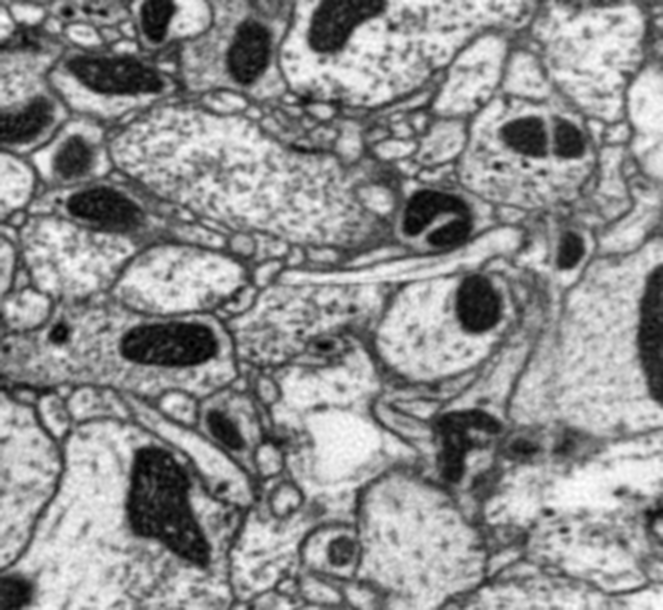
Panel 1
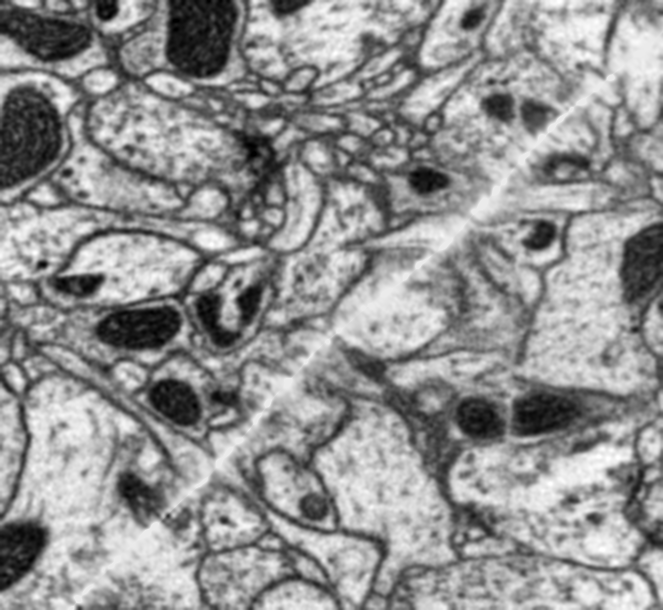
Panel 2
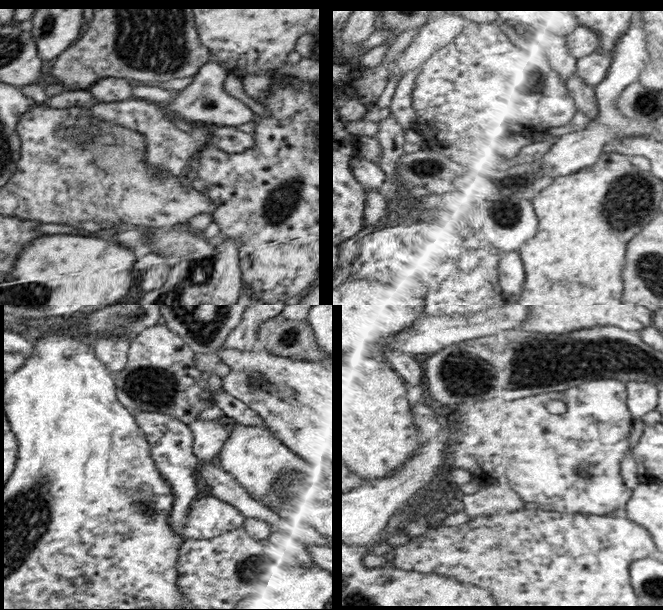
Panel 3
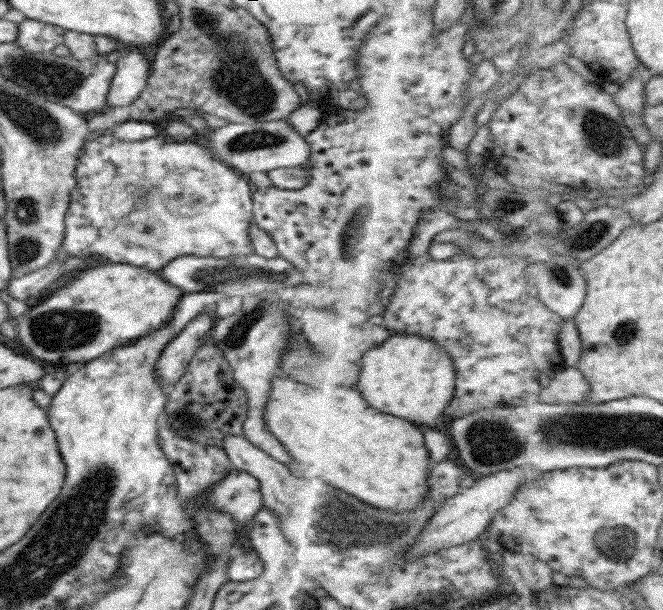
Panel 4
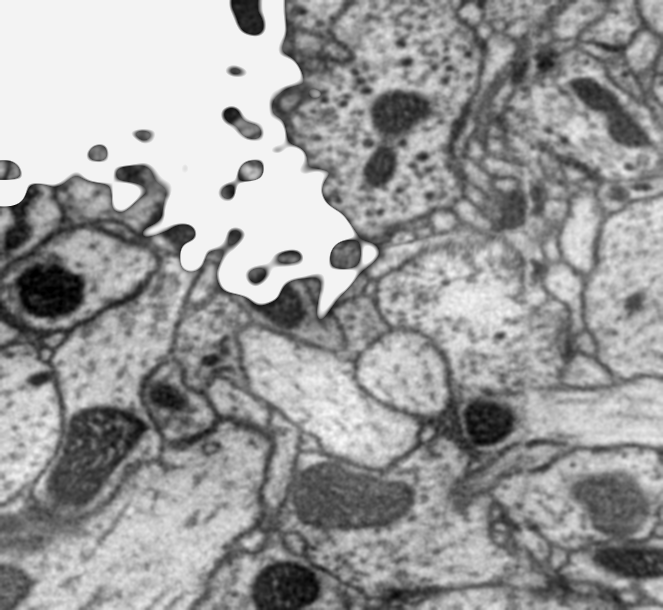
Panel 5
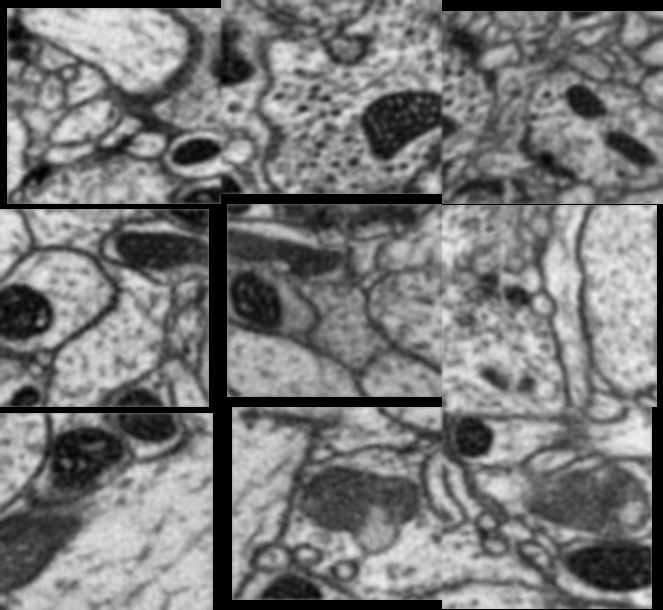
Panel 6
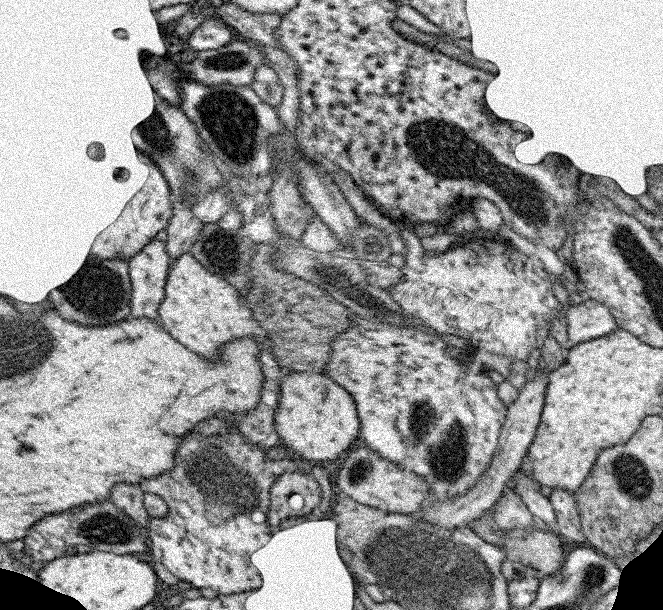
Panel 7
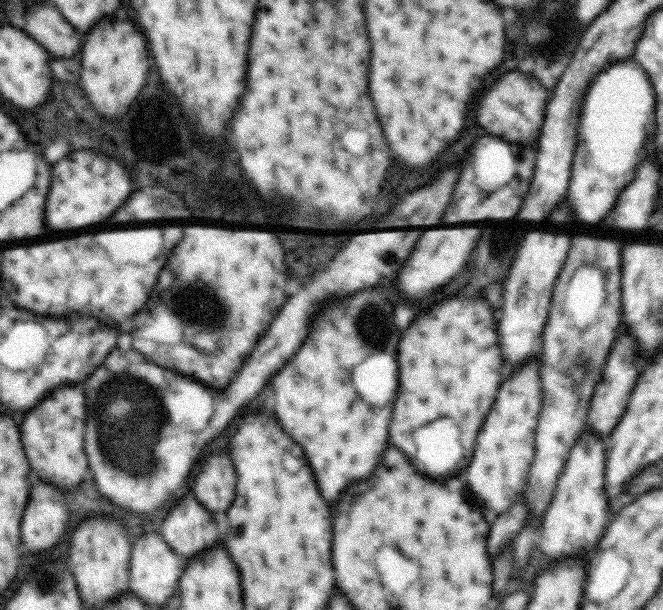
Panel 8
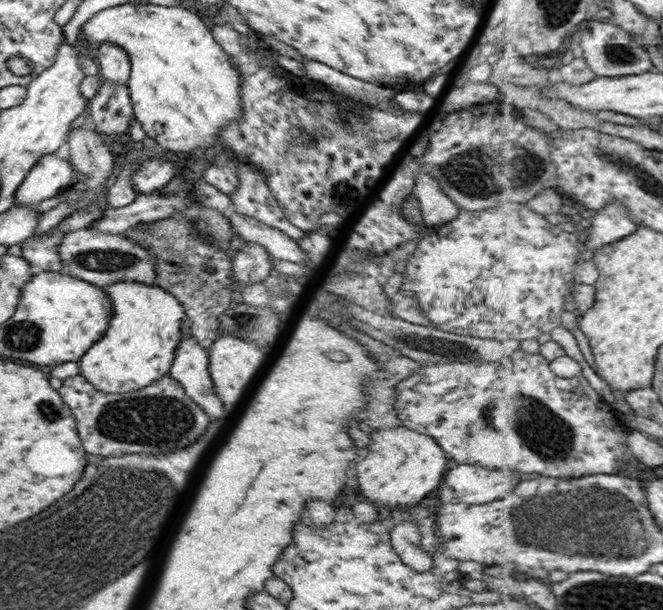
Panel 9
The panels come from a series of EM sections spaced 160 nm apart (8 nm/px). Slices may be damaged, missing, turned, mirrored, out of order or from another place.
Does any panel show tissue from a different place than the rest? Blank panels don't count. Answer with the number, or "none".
8

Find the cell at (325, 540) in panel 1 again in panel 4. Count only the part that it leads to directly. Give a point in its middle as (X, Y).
(341, 537)

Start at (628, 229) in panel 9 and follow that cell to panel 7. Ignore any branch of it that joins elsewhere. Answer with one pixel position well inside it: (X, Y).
(590, 321)

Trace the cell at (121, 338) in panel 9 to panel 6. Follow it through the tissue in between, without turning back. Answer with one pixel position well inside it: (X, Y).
(131, 340)

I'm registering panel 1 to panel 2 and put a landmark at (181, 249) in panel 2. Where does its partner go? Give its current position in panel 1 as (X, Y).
(214, 268)

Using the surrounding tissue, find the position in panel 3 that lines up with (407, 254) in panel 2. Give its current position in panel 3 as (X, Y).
(382, 241)

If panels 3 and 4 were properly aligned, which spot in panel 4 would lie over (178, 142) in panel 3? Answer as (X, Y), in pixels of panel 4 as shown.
(251, 179)

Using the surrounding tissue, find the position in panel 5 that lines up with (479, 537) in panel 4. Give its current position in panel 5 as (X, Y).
(475, 515)

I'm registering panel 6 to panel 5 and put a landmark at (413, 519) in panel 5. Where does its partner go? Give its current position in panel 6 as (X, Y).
(422, 519)

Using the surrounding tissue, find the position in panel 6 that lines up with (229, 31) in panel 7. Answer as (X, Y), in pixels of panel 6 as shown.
(162, 137)

